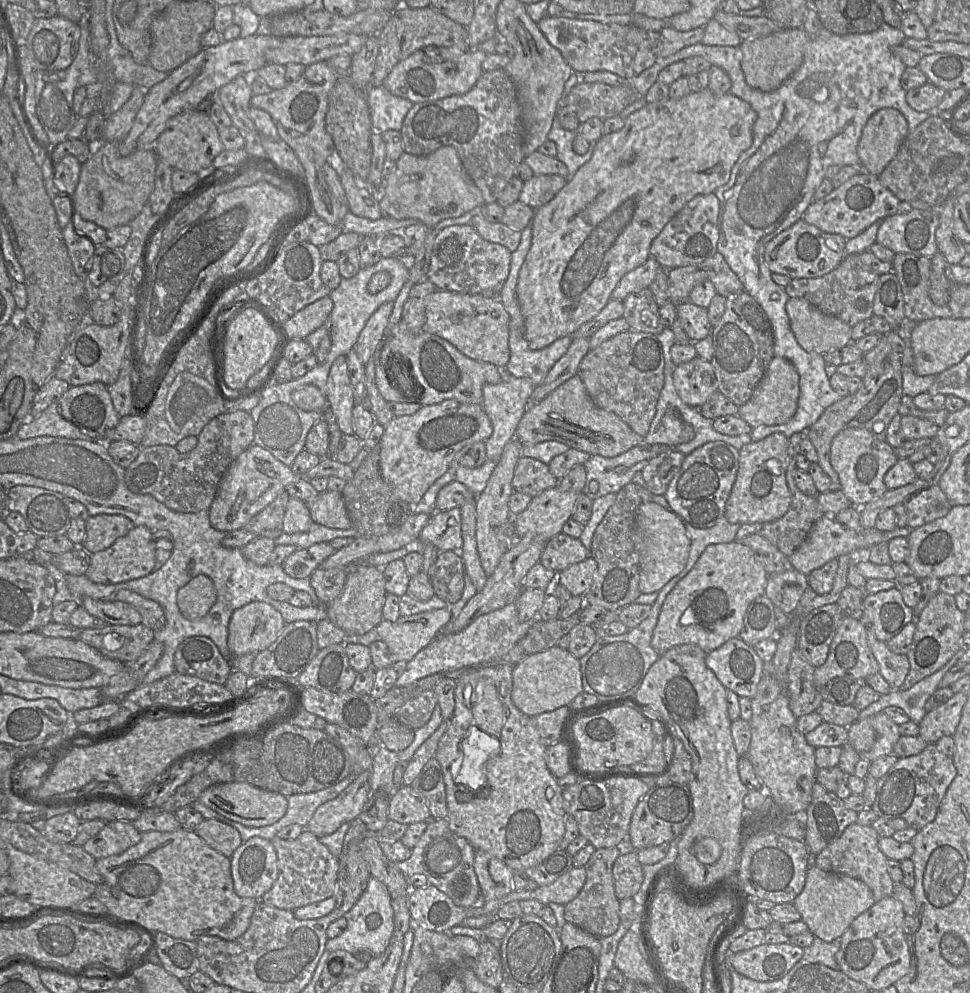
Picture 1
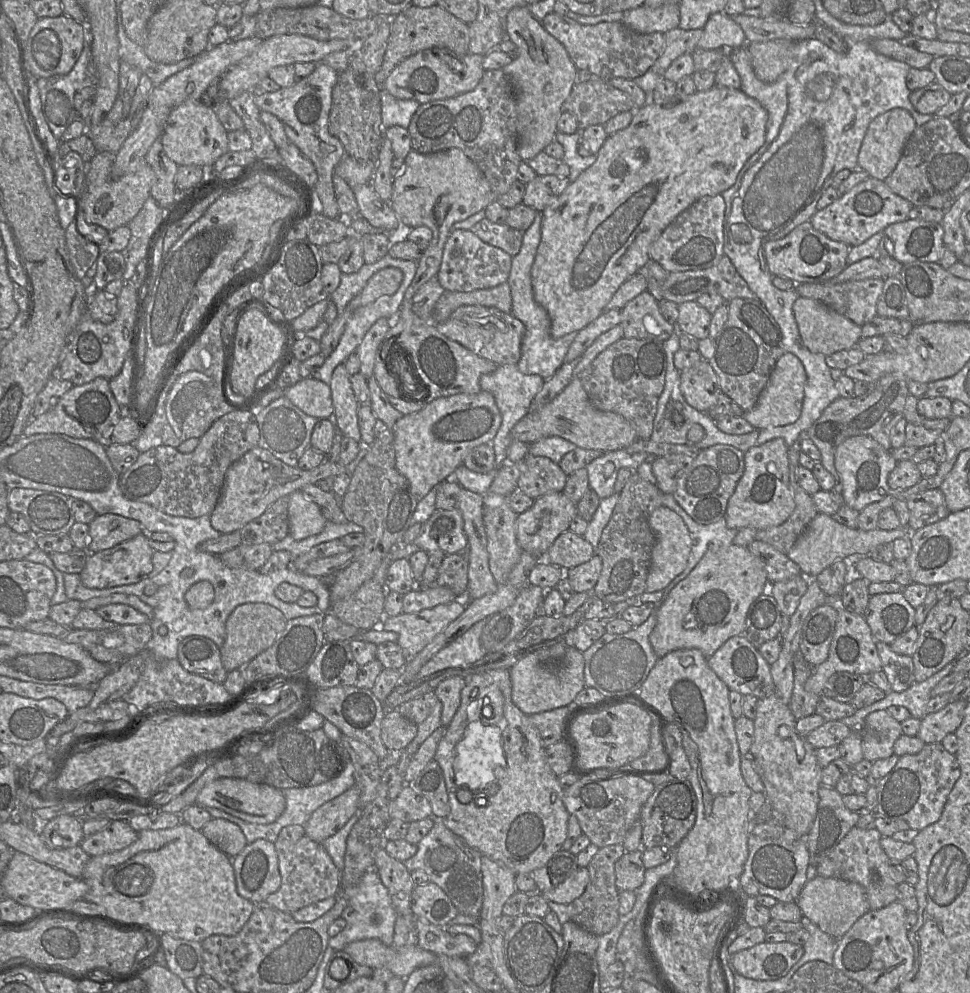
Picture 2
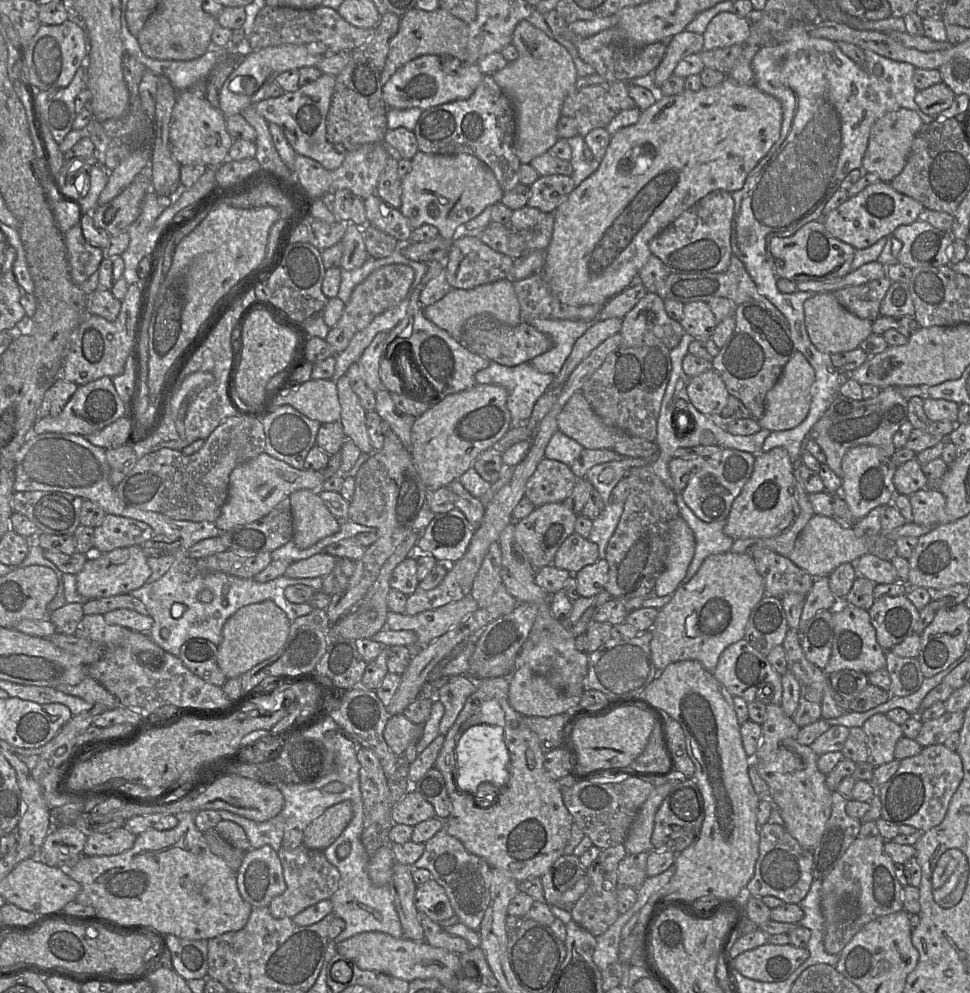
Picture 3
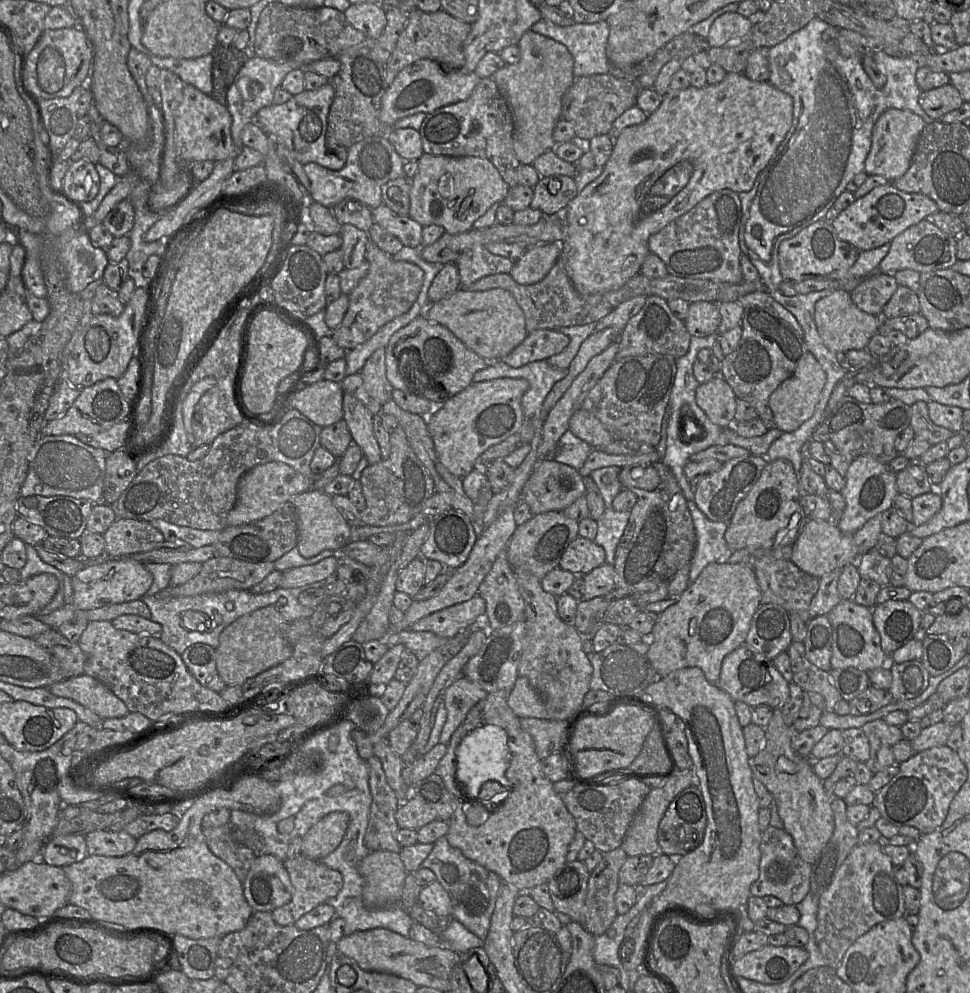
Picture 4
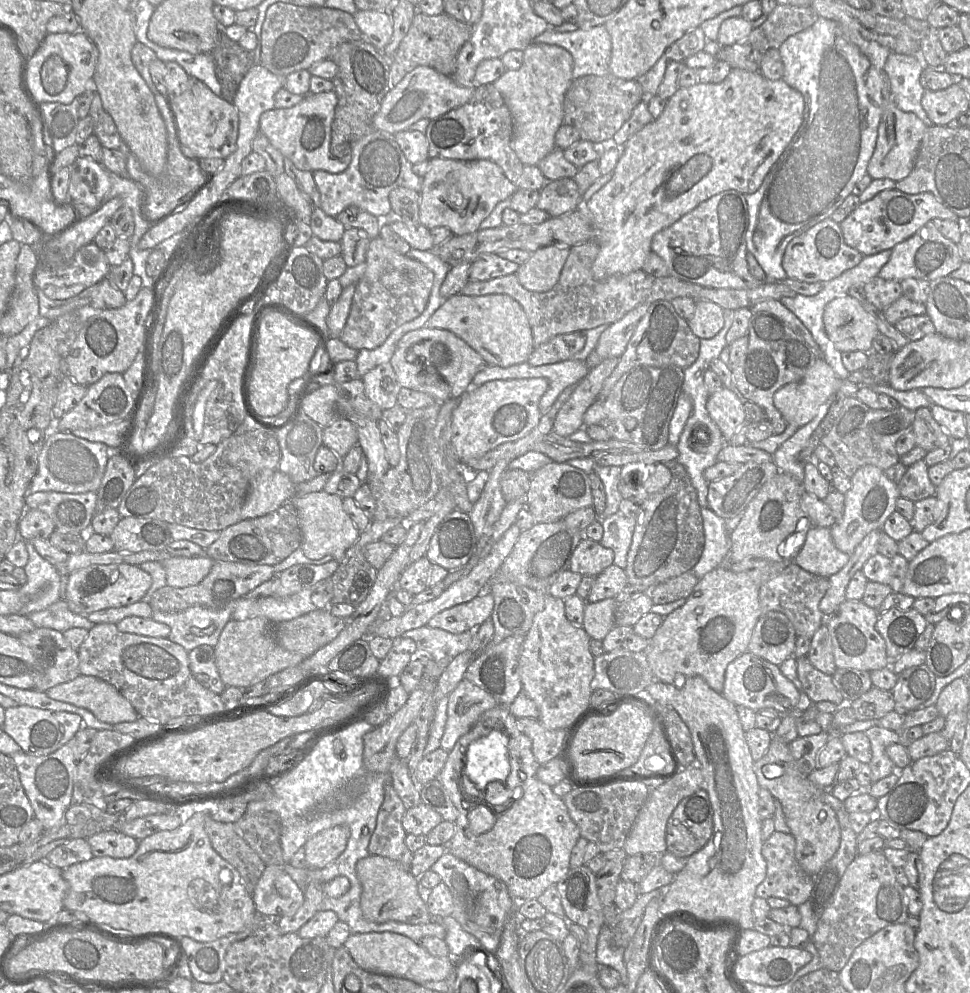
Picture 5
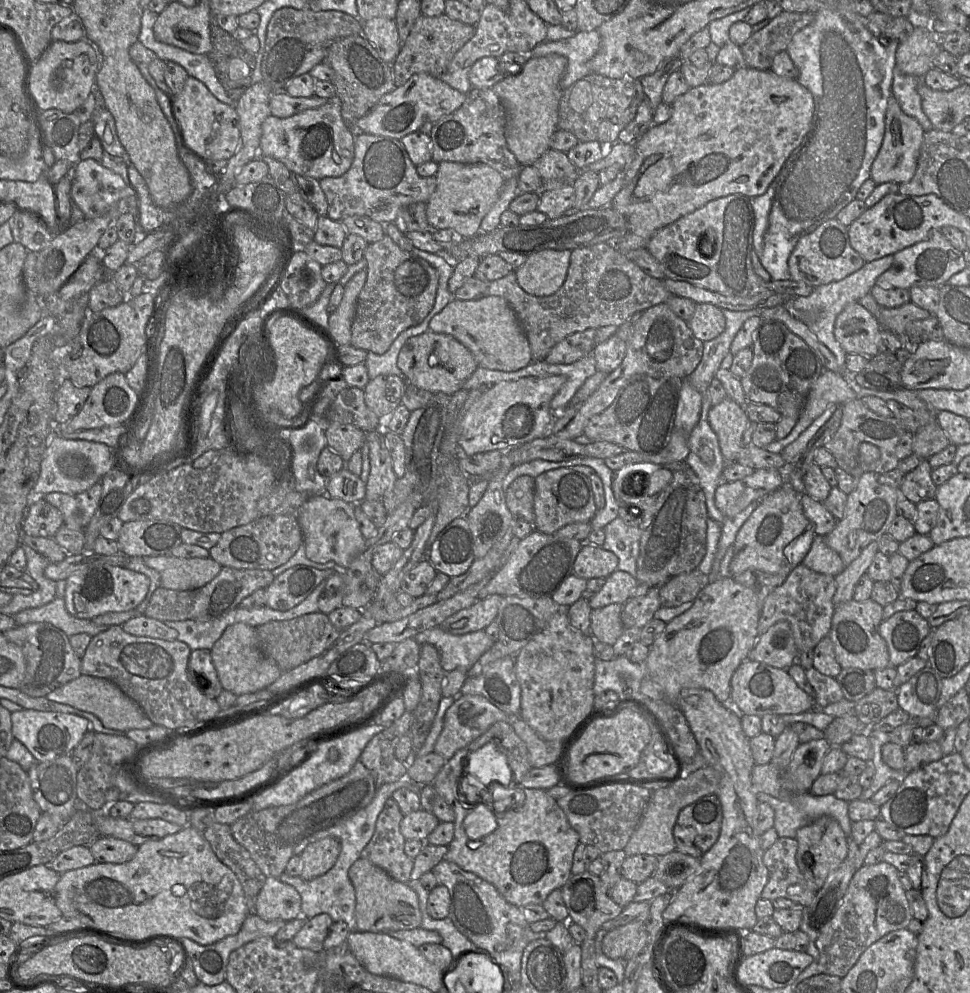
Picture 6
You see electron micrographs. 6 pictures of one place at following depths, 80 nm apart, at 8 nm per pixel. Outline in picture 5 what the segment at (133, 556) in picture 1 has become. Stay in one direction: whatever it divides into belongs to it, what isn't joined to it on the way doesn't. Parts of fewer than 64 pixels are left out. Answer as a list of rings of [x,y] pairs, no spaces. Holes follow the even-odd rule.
[[[125,563],[91,565],[69,574],[65,601],[72,612],[87,617],[90,613],[99,610],[118,608],[139,602],[151,585],[151,575],[138,565]]]

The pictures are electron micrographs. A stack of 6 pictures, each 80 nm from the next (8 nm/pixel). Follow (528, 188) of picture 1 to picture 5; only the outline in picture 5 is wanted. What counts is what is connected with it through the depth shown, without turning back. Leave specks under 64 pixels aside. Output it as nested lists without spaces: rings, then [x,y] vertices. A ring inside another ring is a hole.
[[[573,178],[547,181],[539,191],[536,208],[546,211],[550,217],[567,214],[580,205],[582,194]]]

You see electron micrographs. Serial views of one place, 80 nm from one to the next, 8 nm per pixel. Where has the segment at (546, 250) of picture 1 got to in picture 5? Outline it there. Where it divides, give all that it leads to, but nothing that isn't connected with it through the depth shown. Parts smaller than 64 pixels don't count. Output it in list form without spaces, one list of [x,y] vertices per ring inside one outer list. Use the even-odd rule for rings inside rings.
[[[732,69],[729,75],[720,83],[697,83],[686,88],[679,88],[667,100],[661,115],[631,136],[621,148],[621,155],[611,173],[611,179],[594,193],[587,202],[582,202],[583,210],[595,229],[594,241],[599,246],[599,252],[592,264],[594,278],[601,280],[612,275],[624,275],[640,270],[646,257],[651,252],[651,241],[654,234],[670,226],[708,198],[727,190],[736,190],[742,194],[756,192],[772,165],[801,126],[804,108],[805,102],[802,94],[783,80],[770,80],[760,72],[750,72],[742,69]]]

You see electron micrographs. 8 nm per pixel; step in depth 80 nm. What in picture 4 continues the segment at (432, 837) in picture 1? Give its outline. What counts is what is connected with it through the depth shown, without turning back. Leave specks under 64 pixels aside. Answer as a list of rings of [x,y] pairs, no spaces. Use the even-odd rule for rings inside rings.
[[[446,836],[439,838],[433,844],[433,850],[422,862],[421,867],[432,870],[437,881],[447,891],[452,903],[452,918],[484,941],[503,882],[501,878],[496,873],[466,858],[460,850],[448,843]]]

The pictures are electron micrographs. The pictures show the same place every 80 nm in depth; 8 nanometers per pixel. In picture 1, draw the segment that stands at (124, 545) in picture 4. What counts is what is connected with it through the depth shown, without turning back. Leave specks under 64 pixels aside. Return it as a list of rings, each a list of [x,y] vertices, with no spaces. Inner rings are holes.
[[[98,514],[85,521],[86,533],[80,547],[93,554],[110,547],[118,538],[125,536],[135,527],[123,515]]]

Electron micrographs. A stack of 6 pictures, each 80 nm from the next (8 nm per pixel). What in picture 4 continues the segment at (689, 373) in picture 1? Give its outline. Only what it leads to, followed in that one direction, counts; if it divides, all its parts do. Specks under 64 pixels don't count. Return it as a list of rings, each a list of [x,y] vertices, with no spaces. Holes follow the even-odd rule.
[[[723,377],[700,384],[695,399],[714,424],[728,428],[735,423],[737,396]]]

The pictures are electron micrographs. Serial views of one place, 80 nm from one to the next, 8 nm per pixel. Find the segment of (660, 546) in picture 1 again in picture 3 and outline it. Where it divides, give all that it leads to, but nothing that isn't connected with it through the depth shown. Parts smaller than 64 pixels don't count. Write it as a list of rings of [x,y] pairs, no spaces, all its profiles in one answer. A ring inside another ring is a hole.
[[[681,516],[672,519],[666,568],[653,589],[658,596],[672,595],[683,584],[695,547],[696,539],[687,522]]]

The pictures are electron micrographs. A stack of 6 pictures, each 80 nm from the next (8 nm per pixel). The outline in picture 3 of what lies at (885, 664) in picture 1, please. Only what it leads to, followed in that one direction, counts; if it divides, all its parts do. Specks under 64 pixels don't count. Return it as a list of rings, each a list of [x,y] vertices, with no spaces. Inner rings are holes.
[[[891,650],[885,651],[886,666],[891,679],[890,695],[905,697],[915,693],[925,677],[917,658],[899,657]]]

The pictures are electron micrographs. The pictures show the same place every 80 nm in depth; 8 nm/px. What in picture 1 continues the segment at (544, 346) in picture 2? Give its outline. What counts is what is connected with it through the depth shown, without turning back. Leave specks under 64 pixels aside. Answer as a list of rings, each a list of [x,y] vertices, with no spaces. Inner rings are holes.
[[[531,222],[521,231],[521,240],[516,250],[511,254],[511,264],[508,277],[504,282],[500,293],[499,299],[504,305],[506,311],[510,316],[509,321],[509,348],[510,348],[510,359],[504,369],[510,375],[518,378],[528,379],[534,386],[541,383],[549,373],[550,369],[554,364],[567,352],[571,342],[572,336],[561,337],[550,345],[540,350],[532,350],[525,338],[525,326],[523,316],[519,306],[519,302],[516,295],[516,287],[518,282],[519,270],[525,260],[525,257],[530,249],[532,240],[532,227]]]

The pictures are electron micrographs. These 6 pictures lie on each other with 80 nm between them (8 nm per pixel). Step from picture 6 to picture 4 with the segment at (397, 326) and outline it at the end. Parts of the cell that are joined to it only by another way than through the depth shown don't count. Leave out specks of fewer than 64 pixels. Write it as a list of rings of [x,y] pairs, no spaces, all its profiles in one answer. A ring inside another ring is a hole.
[[[369,237],[366,245],[366,260],[370,264],[369,271],[349,294],[348,309],[340,326],[333,331],[331,336],[346,351],[367,342],[387,323],[409,311],[416,302],[423,285],[424,271],[418,265],[394,260],[392,255],[381,250]]]

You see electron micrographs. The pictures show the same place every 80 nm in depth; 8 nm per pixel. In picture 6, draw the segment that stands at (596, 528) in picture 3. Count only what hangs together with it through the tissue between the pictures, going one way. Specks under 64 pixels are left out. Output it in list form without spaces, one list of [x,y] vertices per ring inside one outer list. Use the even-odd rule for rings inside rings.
[[[620,516],[603,529],[606,535],[601,547],[612,551],[618,557],[618,569],[636,577],[637,557],[639,554],[642,530],[628,524]]]

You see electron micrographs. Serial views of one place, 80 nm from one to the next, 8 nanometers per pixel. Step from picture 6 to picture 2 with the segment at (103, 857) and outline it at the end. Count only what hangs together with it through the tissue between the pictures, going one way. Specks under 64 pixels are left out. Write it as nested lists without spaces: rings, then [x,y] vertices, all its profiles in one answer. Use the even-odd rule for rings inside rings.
[[[113,820],[103,830],[84,837],[81,847],[90,856],[102,855],[124,849],[138,838],[126,820]]]

